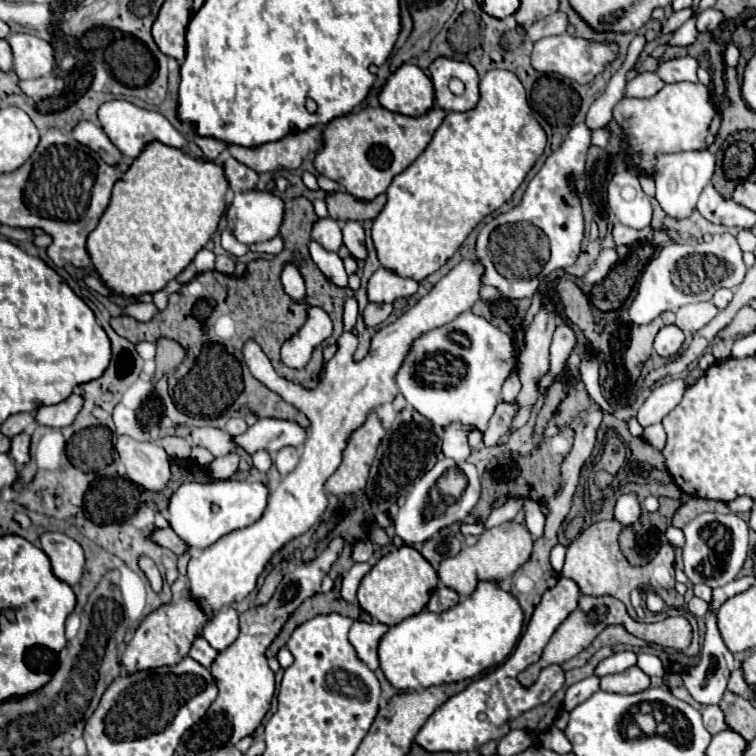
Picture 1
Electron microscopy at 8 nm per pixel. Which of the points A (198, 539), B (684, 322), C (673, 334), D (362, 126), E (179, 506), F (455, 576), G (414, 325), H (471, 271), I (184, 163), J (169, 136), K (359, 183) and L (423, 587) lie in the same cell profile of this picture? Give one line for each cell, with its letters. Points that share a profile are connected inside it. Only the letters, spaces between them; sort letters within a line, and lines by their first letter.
A E
B
C
D K
F
G H
I
J
L

